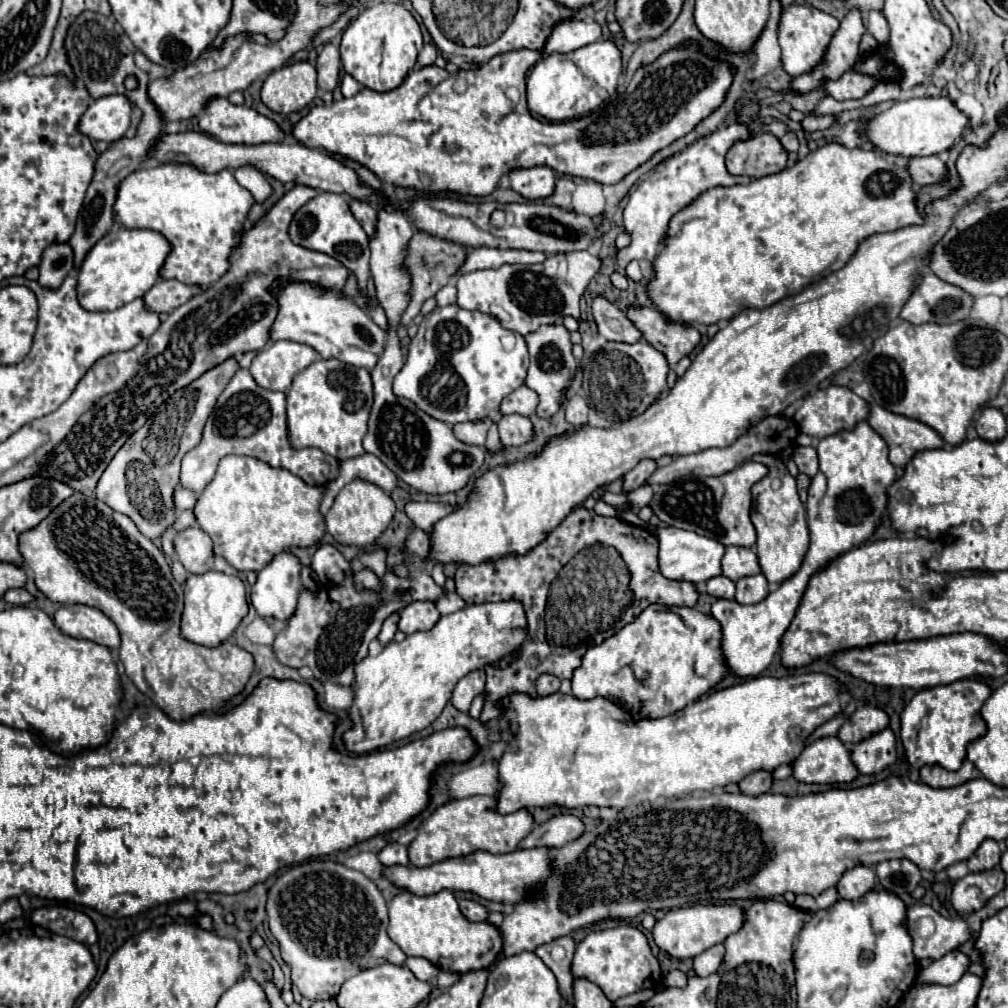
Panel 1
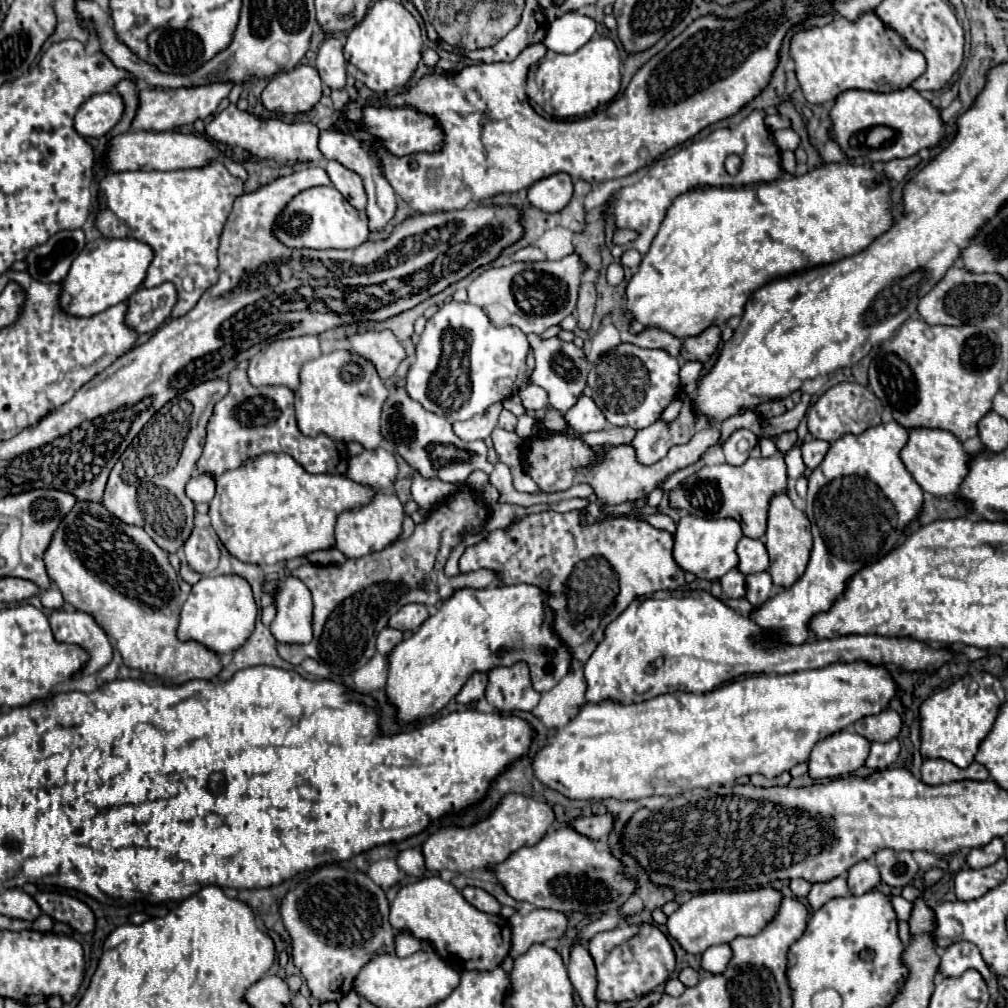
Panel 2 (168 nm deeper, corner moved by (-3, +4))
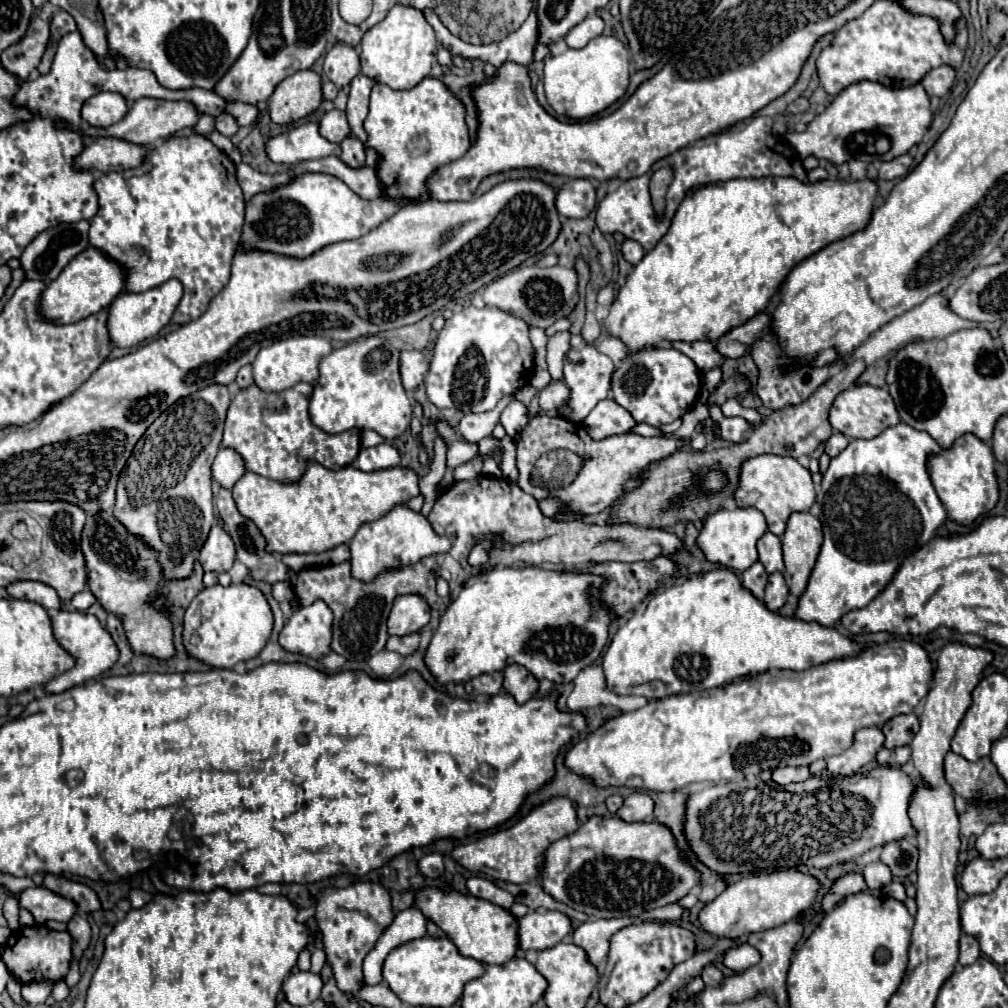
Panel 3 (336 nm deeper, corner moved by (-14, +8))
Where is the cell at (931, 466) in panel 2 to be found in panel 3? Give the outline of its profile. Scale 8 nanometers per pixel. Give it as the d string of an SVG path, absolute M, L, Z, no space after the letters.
M964 434L954 442L950 450L942 450L938 456L932 456L928 464L938 498L942 500L948 516L954 522L962 526L970 526L996 506L1000 498L1000 490L994 470L994 454L990 446L980 438L972 434Z

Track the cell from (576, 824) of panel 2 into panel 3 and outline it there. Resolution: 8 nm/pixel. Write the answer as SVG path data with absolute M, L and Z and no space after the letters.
M634 792L624 800L624 806L618 810L618 816L626 822L644 822L652 820L654 802L644 792Z

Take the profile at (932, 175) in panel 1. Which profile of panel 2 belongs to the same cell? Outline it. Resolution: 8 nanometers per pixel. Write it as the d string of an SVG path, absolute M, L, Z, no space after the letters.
M919 156L897 158L897 160L891 160L891 162L885 166L885 172L887 172L887 176L889 176L891 180L901 182L901 180L909 174L909 170L913 170L919 162L921 162L921 158L919 158Z

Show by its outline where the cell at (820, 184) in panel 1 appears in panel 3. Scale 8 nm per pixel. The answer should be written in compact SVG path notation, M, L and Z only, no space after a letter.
M760 178L760 180L730 180L730 182L718 182L718 184L710 184L710 186L702 186L694 192L690 192L682 204L678 206L674 218L672 218L672 226L668 230L668 234L654 246L654 250L650 250L630 272L630 276L626 278L626 284L620 288L616 300L610 306L608 316L602 322L602 328L606 330L606 334L622 340L630 352L636 350L644 350L650 346L656 346L660 342L696 342L696 340L718 340L720 336L724 336L726 332L730 332L736 326L742 326L744 322L748 322L748 318L756 316L758 312L764 312L770 304L770 298L778 292L778 288L784 284L786 276L790 274L790 270L800 264L802 260L806 260L808 256L816 254L818 250L822 250L824 246L842 240L858 230L862 230L870 216L872 216L872 204L876 198L876 184L868 178L864 180L856 180L856 182L832 182L832 180L824 180L824 182L814 182L814 184L802 184L796 178Z

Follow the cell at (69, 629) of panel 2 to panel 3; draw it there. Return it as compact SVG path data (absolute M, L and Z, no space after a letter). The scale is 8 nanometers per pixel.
M58 610L52 616L52 632L56 642L60 642L60 646L72 654L74 658L74 666L72 670L66 670L64 674L58 674L56 678L48 680L44 684L46 694L60 694L64 690L70 690L72 686L80 686L88 680L94 680L96 676L100 676L102 672L106 672L118 658L118 650L114 640L110 638L110 634L102 628L102 624L96 620L96 616L86 614L86 612L70 612L70 610Z

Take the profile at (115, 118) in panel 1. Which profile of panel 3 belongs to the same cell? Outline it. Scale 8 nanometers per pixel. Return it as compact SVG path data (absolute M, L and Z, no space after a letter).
M100 92L88 98L82 106L82 120L90 126L112 126L128 112L126 100L114 92Z

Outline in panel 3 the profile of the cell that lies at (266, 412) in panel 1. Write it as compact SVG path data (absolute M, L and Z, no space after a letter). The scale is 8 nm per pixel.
M304 382L282 392L264 392L258 386L240 390L228 408L222 444L242 454L248 470L282 484L298 482L310 462L318 462L328 470L352 464L360 452L360 430L352 428L330 436L316 428L308 416L310 396L312 384Z

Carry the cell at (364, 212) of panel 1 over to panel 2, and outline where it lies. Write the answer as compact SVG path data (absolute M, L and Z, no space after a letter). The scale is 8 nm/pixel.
M327 162L325 170L327 170L327 176L331 178L331 184L345 196L345 200L353 208L363 210L365 204L367 204L367 196L365 196L365 190L363 190L363 180L355 172L341 166L339 162Z

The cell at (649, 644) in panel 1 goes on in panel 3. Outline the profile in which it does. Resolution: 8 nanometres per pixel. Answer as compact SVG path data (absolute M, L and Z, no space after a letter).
M718 568L692 576L686 582L670 586L664 592L652 596L644 612L632 614L632 618L618 628L602 658L602 668L606 686L612 692L666 698L676 692L724 686L736 678L754 676L770 668L808 670L830 660L856 656L860 650L864 650L862 644L834 628L826 628L816 622L804 622L798 618L784 618L778 612L770 612L762 600L754 598L750 590L740 586L740 578L732 570Z

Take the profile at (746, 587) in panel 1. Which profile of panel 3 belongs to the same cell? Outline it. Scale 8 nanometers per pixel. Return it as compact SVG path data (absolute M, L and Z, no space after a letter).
M774 572L770 574L768 578L768 586L766 586L766 596L764 596L764 604L772 610L772 612L778 612L784 602L788 598L788 586L784 582L784 576L780 572Z

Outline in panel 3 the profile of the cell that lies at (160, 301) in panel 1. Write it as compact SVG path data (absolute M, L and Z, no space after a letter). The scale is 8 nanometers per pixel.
M176 278L140 294L132 292L118 294L114 302L108 306L108 322L106 322L112 346L130 348L156 336L156 332L160 332L160 328L164 328L170 322L180 298L182 298L182 284Z

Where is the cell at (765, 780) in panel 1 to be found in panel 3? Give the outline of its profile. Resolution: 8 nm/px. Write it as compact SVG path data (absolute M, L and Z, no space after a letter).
M800 766L800 768L776 768L774 774L772 774L772 780L786 786L786 784L792 784L792 782L802 782L810 778L810 770L806 766Z

